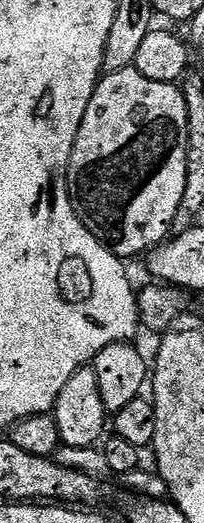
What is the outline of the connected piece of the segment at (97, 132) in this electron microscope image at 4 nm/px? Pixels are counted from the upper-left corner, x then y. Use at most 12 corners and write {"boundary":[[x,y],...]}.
{"boundary":[[110,71],[69,196],[129,261],[170,238],[187,185],[180,86]]}

